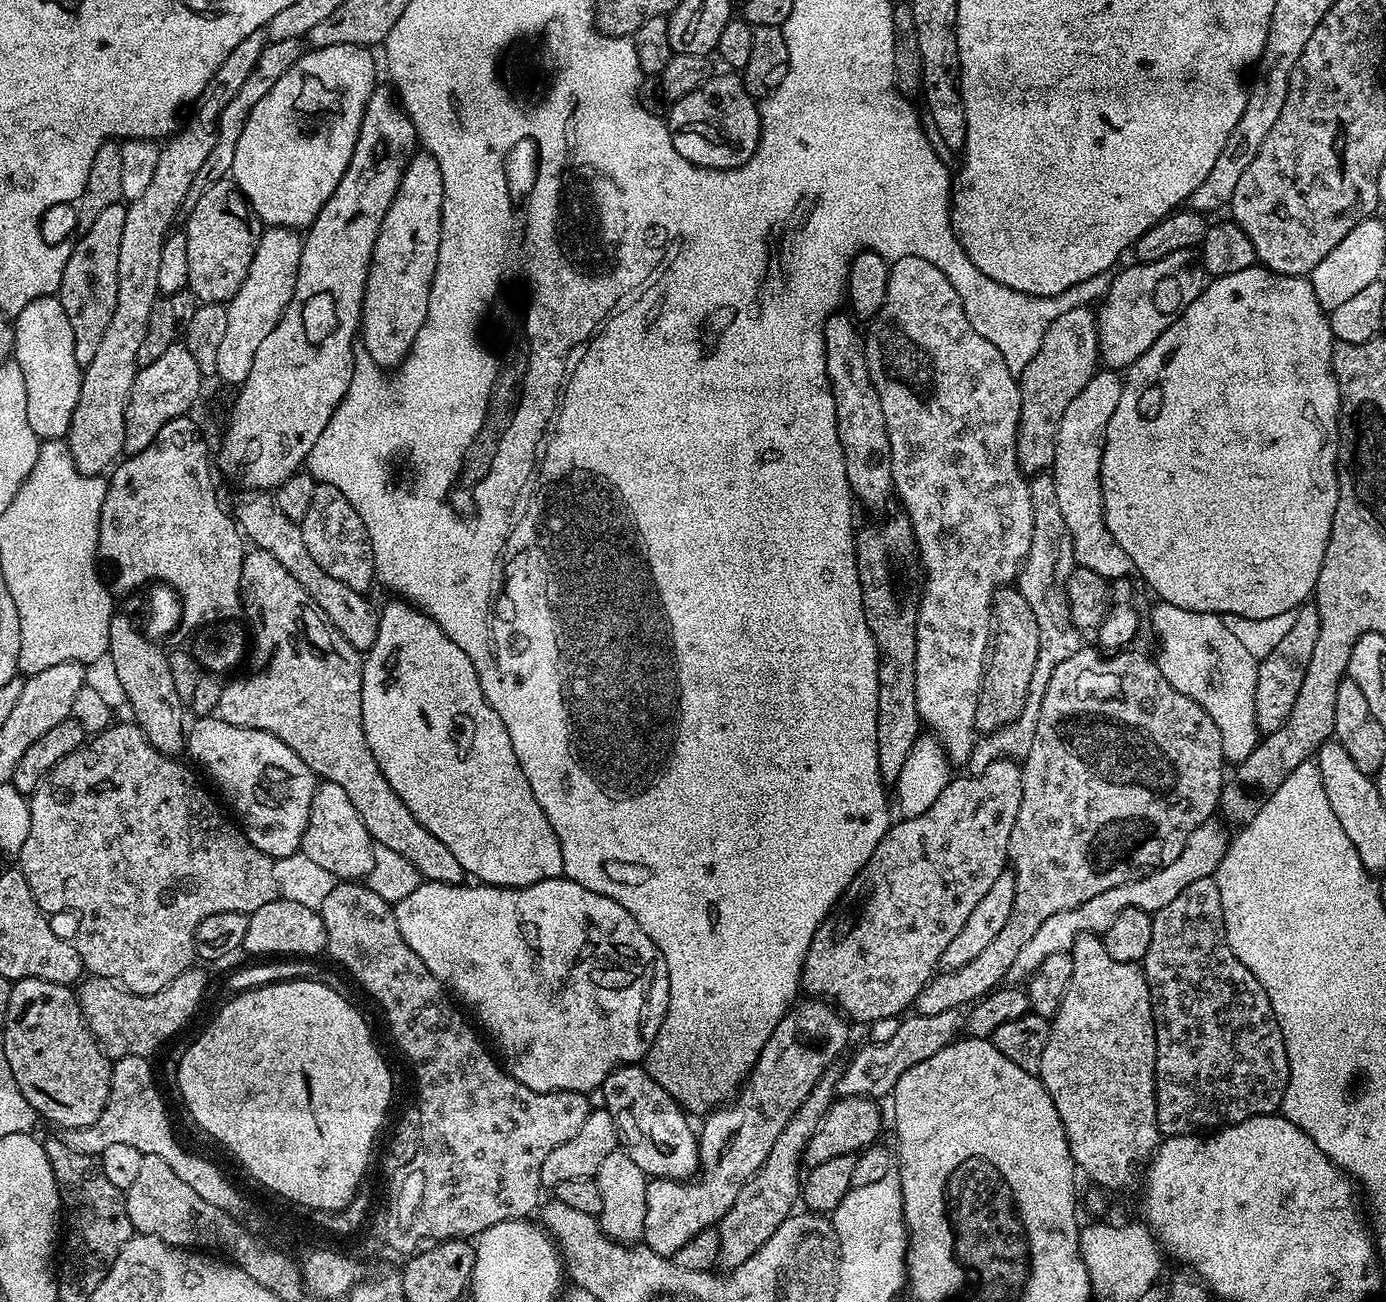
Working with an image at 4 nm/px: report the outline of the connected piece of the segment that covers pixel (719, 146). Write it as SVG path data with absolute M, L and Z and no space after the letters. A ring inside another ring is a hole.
M724 70L721 76L709 75L697 88L671 105L666 116L668 131L672 134L672 145L682 158L700 168L737 168L756 152L760 141L760 109L757 101L745 89L739 75Z

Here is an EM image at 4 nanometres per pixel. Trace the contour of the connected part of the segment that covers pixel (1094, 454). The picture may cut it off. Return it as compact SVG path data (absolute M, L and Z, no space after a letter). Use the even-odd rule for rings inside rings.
M1097 370L1090 382L1082 386L1078 398L1066 406L1062 422L1058 422L1058 434L1054 442L1054 458L1050 475L1054 490L1058 493L1058 507L1066 522L1070 549L1076 555L1077 565L1091 565L1096 560L1112 560L1124 556L1122 546L1114 542L1104 521L1104 495L1100 485L1100 467L1104 453L1104 435L1110 418L1114 418L1114 406L1122 398L1124 380L1116 370Z

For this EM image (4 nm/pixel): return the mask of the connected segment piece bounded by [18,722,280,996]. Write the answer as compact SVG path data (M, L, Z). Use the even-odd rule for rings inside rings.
M139 723L117 724L95 733L82 747L74 750L74 754L66 754L62 762L52 769L51 779L60 787L60 796L56 796L56 788L52 782L37 786L28 800L30 812L30 832L26 837L18 855L18 870L26 878L38 906L45 914L53 914L59 908L73 908L80 915L80 925L76 928L74 943L80 960L84 963L84 972L101 976L107 980L115 980L121 988L129 992L137 992L140 996L149 996L166 986L170 986L188 968L193 967L197 959L196 931L198 926L210 914L223 912L243 912L251 914L258 906L266 906L266 902L274 902L280 896L278 882L274 879L276 861L251 844L248 837L235 823L224 817L216 800L196 781L196 776L179 759L163 756L146 738L144 729Z

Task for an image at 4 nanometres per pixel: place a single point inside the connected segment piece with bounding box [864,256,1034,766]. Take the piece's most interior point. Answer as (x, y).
(952, 407)

